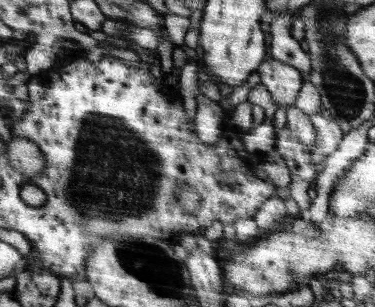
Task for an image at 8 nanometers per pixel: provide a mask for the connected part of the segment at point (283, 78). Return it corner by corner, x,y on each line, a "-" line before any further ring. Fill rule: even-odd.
269,56
257,72
260,75
260,83
270,92
277,106
289,108
295,105
303,85
303,77
298,70

